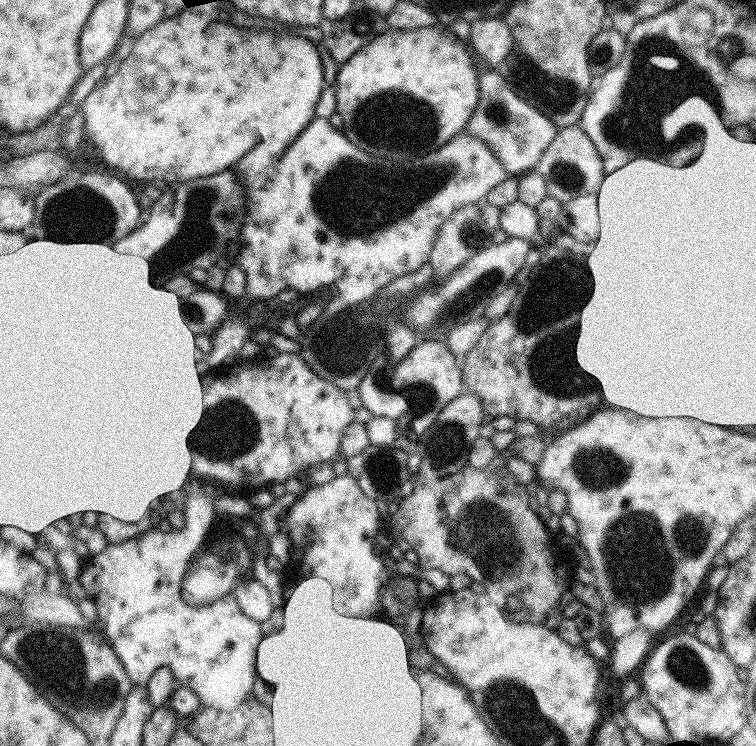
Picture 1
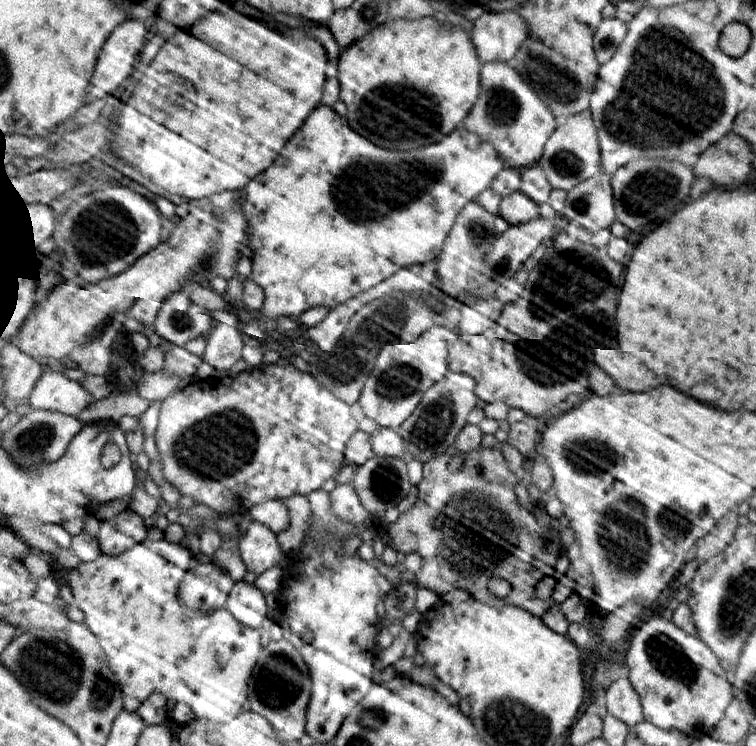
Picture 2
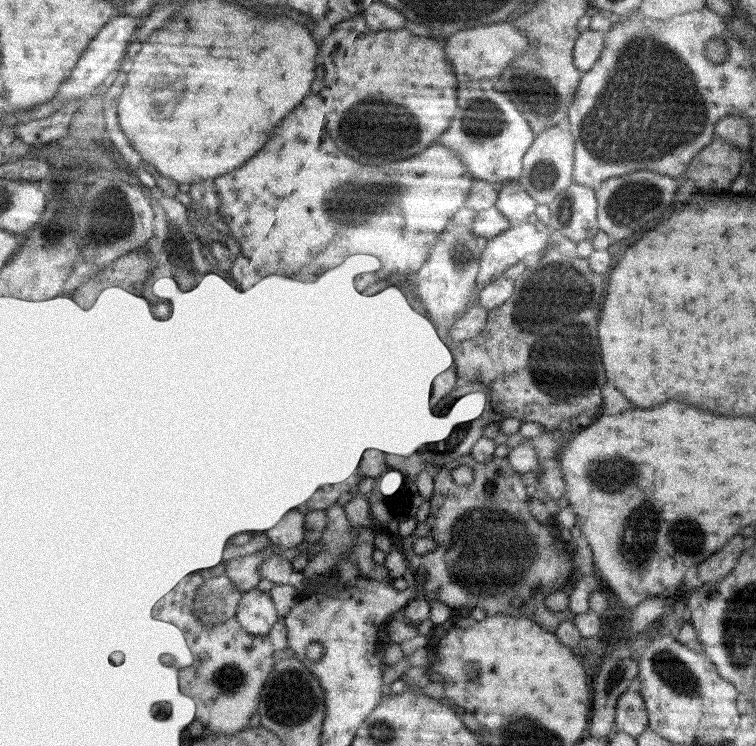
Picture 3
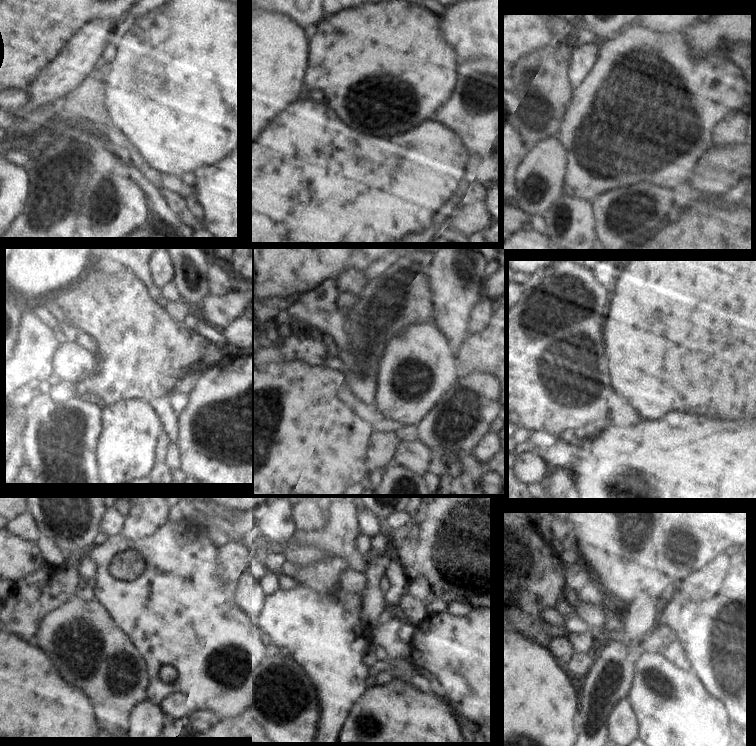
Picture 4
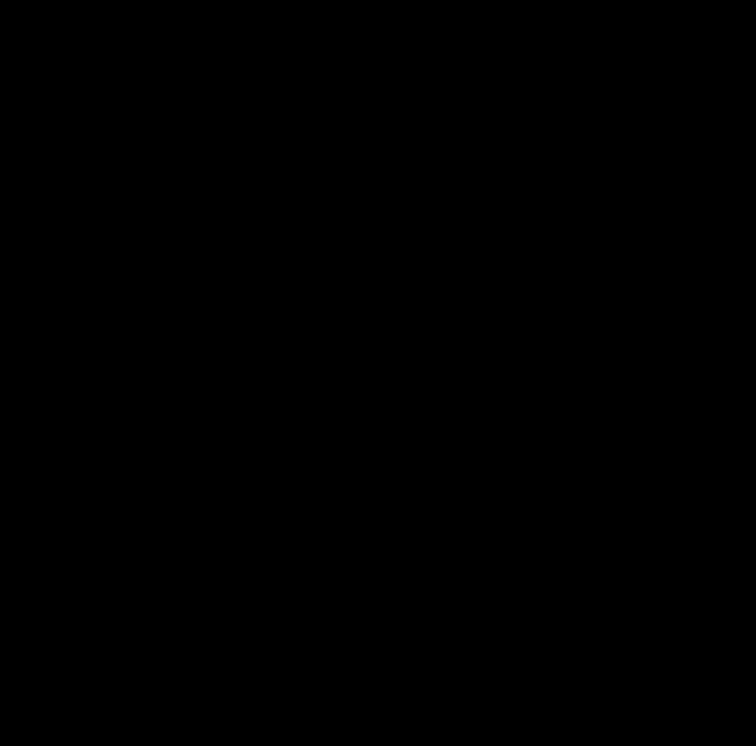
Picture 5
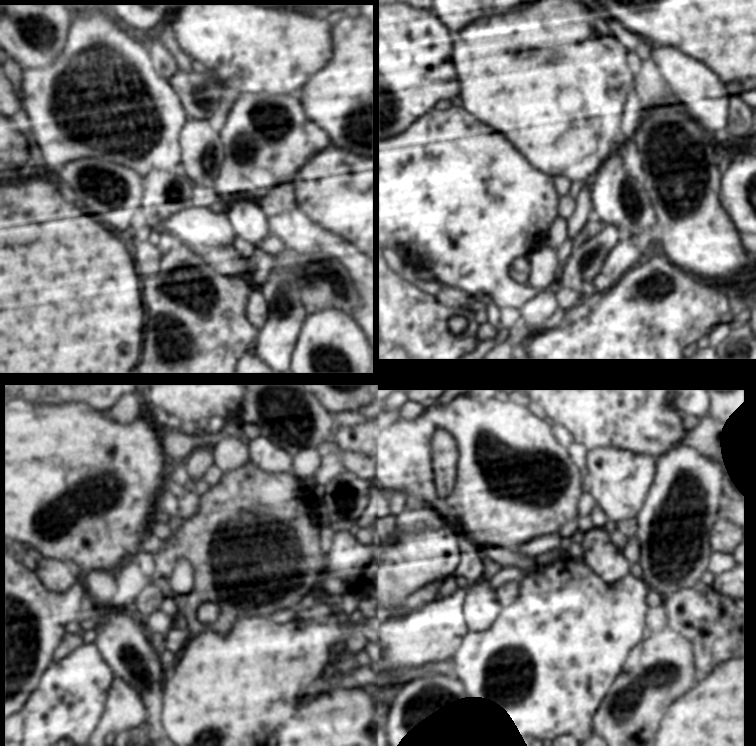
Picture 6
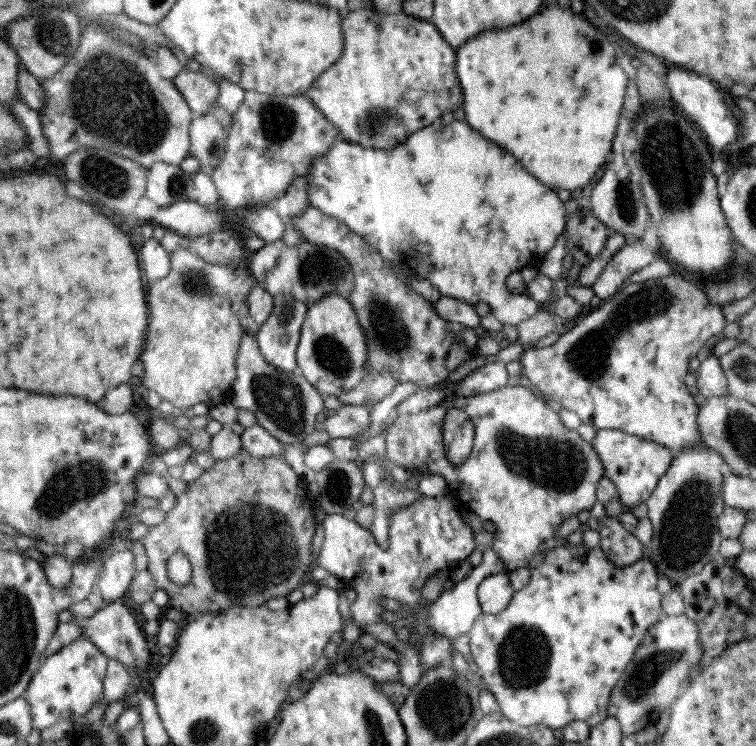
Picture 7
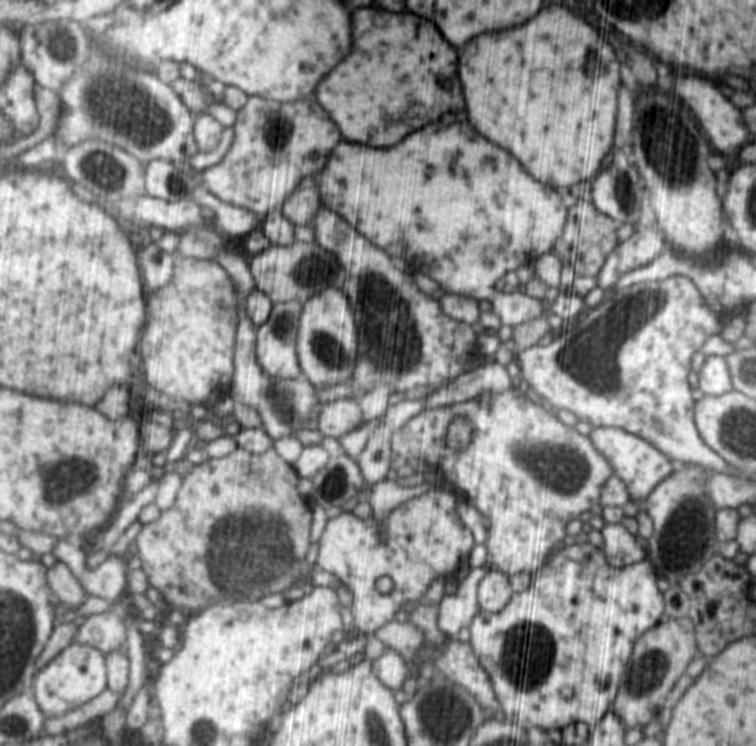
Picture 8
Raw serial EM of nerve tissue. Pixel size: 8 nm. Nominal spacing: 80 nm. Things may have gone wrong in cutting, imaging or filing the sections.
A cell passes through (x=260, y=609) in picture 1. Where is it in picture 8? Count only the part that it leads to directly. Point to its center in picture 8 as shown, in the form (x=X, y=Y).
(x=495, y=592)

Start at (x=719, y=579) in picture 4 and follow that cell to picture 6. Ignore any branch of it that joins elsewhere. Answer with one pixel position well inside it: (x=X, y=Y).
(x=54, y=574)

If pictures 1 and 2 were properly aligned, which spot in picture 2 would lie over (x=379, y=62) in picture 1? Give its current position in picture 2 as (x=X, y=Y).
(x=386, y=51)

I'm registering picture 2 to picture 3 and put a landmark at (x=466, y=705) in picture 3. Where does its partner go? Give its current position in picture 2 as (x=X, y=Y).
(x=458, y=690)

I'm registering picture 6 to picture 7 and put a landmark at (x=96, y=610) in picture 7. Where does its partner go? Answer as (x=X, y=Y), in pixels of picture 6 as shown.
(x=100, y=621)

